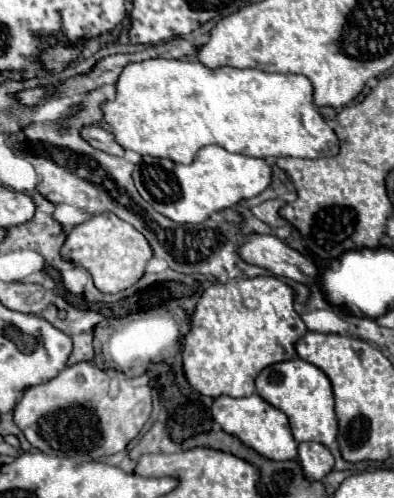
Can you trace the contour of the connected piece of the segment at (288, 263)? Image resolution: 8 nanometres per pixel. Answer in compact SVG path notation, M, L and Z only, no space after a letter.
M249 234L239 246L239 258L295 282L307 284L317 278L315 264L273 234Z

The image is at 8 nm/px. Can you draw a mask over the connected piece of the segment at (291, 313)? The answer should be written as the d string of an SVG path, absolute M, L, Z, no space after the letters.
M257 276L257 278L237 278L225 284L209 286L191 314L191 328L183 338L183 372L193 390L217 398L233 396L245 398L255 394L257 374L283 360L295 358L295 342L307 332L299 314L293 308L293 290L277 280L275 276Z

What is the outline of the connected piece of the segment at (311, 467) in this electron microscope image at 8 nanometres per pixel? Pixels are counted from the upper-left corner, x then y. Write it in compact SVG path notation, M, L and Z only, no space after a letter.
M317 442L299 444L299 462L303 466L303 474L307 480L321 480L325 474L333 470L331 452Z

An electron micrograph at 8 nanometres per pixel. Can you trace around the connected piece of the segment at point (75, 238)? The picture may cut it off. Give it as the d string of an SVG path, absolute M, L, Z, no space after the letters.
M111 212L97 214L87 222L75 226L61 248L61 258L89 270L93 284L103 294L117 294L133 286L145 272L145 264L153 258L153 250L129 222L123 222Z

